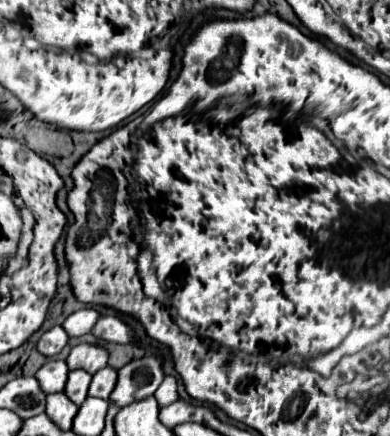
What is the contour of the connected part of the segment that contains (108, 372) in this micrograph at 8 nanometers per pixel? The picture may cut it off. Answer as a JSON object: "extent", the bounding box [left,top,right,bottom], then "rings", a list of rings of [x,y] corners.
{"extent":[88,367,118,399],"rings":[[[104,367],[98,373],[94,373],[88,395],[92,397],[102,397],[102,399],[110,399],[110,393],[114,391],[114,385],[118,381],[118,369],[114,367]]]}

